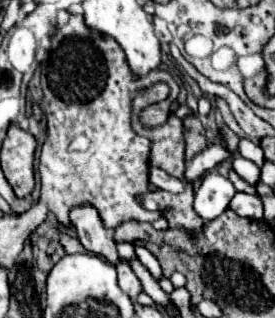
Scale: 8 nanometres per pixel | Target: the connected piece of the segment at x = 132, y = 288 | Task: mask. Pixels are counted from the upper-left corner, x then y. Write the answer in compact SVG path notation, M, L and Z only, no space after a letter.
M121 260L117 264L117 276L119 276L119 286L121 290L125 290L129 294L129 298L133 298L133 302L137 300L137 294L141 292L141 282L139 278L133 274L133 270L129 268L129 264L125 260Z

